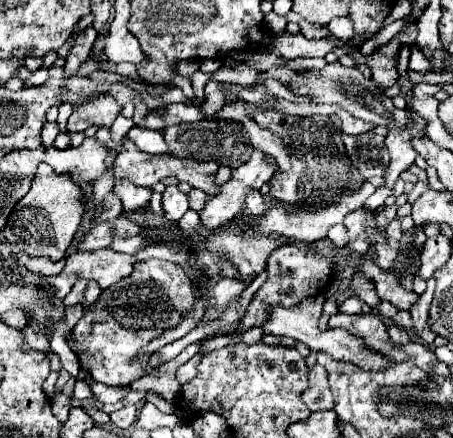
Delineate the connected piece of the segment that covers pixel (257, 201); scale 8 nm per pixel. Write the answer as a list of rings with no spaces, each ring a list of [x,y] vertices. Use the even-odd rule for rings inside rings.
[[[249,190],[247,198],[245,198],[245,206],[247,206],[247,212],[249,212],[251,216],[261,216],[261,214],[267,210],[265,200],[263,200],[263,196],[259,194],[259,190]]]

